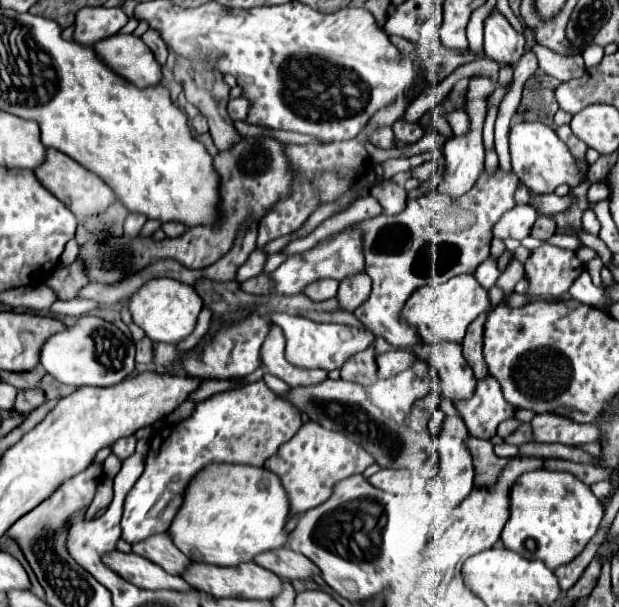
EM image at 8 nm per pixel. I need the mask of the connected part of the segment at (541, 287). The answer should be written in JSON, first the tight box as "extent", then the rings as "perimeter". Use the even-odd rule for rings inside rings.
{"extent":[524,245,584,299],"perimeter":[[[554,245],[538,247],[530,253],[524,263],[528,277],[526,297],[536,299],[544,295],[564,295],[584,271],[584,263],[574,251],[560,249]]]}

